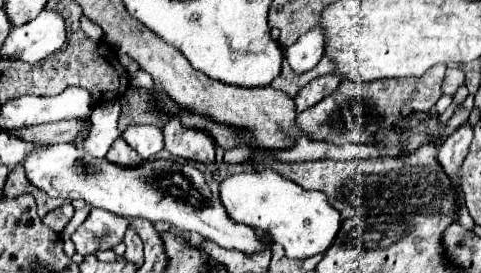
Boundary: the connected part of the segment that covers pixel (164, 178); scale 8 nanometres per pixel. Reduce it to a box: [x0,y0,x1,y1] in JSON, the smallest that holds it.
[21,143,271,253]

